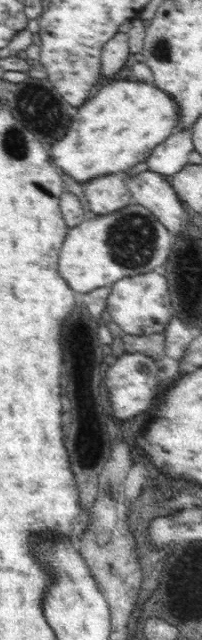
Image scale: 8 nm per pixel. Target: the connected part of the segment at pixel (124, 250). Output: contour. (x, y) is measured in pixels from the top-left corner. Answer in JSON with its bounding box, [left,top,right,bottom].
[58,204,173,293]

